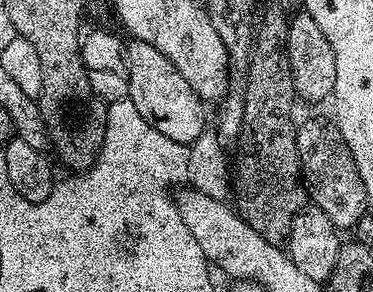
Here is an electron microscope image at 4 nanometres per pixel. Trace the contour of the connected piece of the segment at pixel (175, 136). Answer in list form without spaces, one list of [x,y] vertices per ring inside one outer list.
[[[131,40],[125,46],[126,63],[130,66],[130,92],[128,99],[140,111],[140,115],[149,125],[156,127],[160,135],[168,135],[178,145],[189,146],[204,132],[202,125],[203,102],[188,87],[184,75],[156,51],[154,45],[143,41]]]

